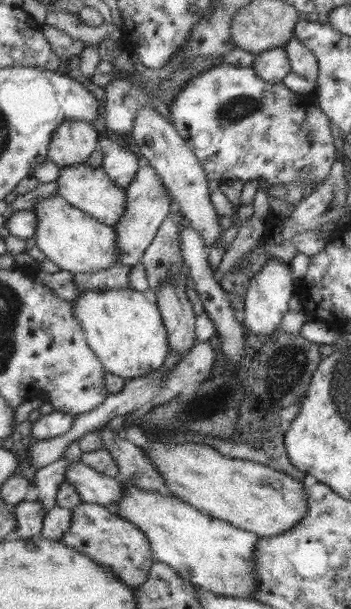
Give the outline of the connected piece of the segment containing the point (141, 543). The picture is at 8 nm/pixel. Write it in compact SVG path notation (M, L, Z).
M81 502L72 508L71 526L63 533L60 541L86 554L91 560L108 566L117 579L131 588L142 586L149 578L151 565L155 561L147 537L118 513L97 503Z

